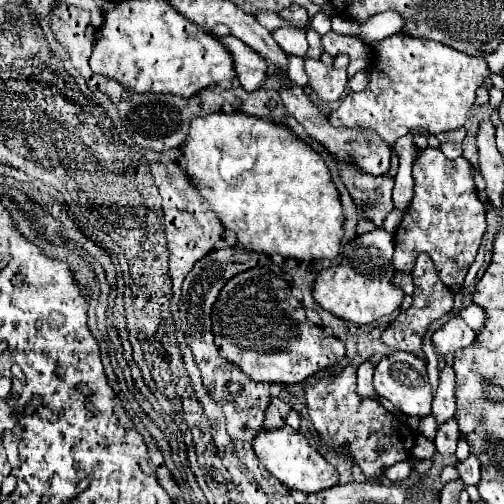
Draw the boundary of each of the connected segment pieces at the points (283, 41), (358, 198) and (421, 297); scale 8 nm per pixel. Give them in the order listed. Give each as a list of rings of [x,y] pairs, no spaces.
[[[281,27],[272,32],[272,36],[278,46],[288,52],[288,54],[296,54],[296,56],[304,56],[308,50],[308,42],[306,42],[306,32],[295,27]]]
[[[334,158],[338,164],[340,178],[344,186],[348,188],[350,196],[356,204],[362,204],[368,212],[362,212],[366,220],[370,220],[376,228],[382,228],[382,222],[386,214],[394,208],[392,206],[392,186],[394,178],[386,176],[368,176],[366,172],[360,172],[356,164],[344,164]]]
[[[420,254],[416,258],[416,264],[412,268],[412,278],[414,278],[414,294],[412,294],[412,306],[408,310],[404,310],[396,320],[394,324],[390,324],[386,330],[382,330],[380,334],[380,340],[394,348],[394,350],[404,350],[404,352],[410,352],[410,354],[416,354],[420,356],[422,354],[422,338],[426,336],[430,324],[438,318],[442,318],[446,312],[452,310],[454,306],[454,294],[450,288],[446,288],[440,280],[438,280],[438,274],[434,270],[434,264],[430,260],[428,254]]]

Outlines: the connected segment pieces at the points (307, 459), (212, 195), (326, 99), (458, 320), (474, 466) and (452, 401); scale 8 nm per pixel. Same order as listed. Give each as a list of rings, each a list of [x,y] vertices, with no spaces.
[[[290,426],[272,428],[272,430],[262,428],[262,432],[256,432],[252,440],[252,450],[256,458],[264,464],[264,468],[288,488],[294,488],[300,492],[318,492],[318,490],[326,490],[338,484],[338,474],[334,466],[328,464],[318,450],[310,448],[308,440]]]
[[[218,112],[218,114],[210,114],[208,118],[194,118],[192,124],[190,124],[188,136],[182,144],[182,156],[186,160],[186,174],[192,180],[192,184],[198,188],[198,192],[208,202],[208,206],[218,214],[222,226],[236,232],[236,242],[242,244],[244,248],[258,252],[258,254],[268,254],[268,256],[280,254],[282,258],[294,258],[294,260],[324,260],[324,258],[334,260],[338,256],[340,240],[344,236],[344,230],[342,230],[344,214],[342,214],[342,208],[340,208],[336,186],[330,178],[330,172],[328,172],[322,156],[316,150],[312,150],[308,144],[304,144],[300,138],[296,138],[286,126],[278,126],[274,122],[260,120],[256,116],[248,116],[248,114],[242,114],[242,112],[232,112],[232,114]]]
[[[306,60],[306,74],[308,74],[308,88],[312,90],[318,102],[330,104],[340,100],[344,94],[344,86],[348,82],[346,70],[326,68],[320,60]]]
[[[455,316],[434,332],[434,346],[442,352],[454,352],[474,342],[476,332],[460,316]]]
[[[468,456],[464,462],[456,462],[456,470],[460,474],[460,478],[464,480],[464,484],[474,484],[478,486],[478,480],[480,480],[480,464],[478,464],[478,458],[476,456]]]
[[[450,366],[440,372],[440,386],[432,402],[432,412],[438,418],[438,424],[452,418],[456,412],[456,378]]]

